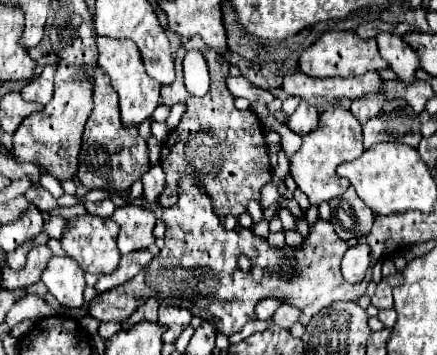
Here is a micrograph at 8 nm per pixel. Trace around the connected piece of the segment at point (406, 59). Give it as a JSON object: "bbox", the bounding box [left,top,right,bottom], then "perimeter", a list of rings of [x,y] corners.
{"bbox":[376,33,418,83],"perimeter":[[[378,33],[376,43],[380,49],[380,55],[388,61],[390,69],[398,75],[400,81],[410,83],[414,77],[414,71],[418,69],[418,55],[414,55],[412,47],[404,43],[404,39],[396,33]]]}

